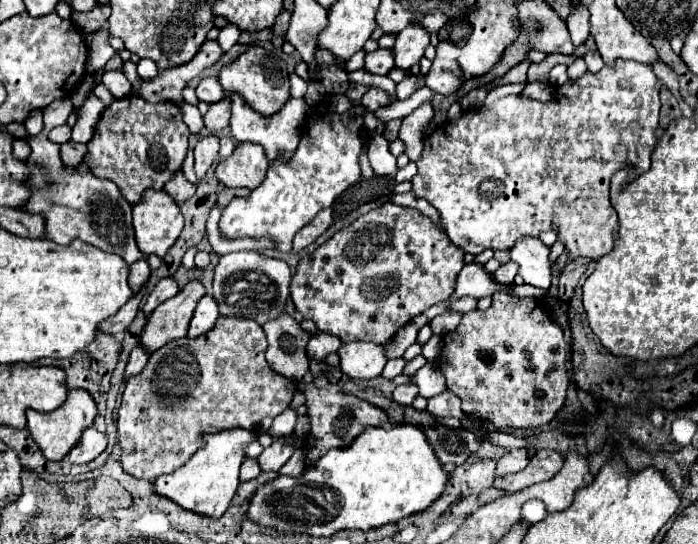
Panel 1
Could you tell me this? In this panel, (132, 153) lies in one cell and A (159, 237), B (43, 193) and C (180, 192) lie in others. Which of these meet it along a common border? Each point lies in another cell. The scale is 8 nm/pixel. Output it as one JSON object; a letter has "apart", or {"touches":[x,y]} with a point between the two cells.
{"A":{"touches":[145,191]},"B":{"touches":[116,186]},"C":{"touches":[171,178]}}

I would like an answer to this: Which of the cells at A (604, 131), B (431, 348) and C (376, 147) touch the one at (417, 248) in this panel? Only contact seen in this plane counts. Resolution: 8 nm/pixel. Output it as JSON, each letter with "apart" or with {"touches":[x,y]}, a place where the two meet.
{"A":{"touches":[453,242]},"B":"apart","C":"apart"}

